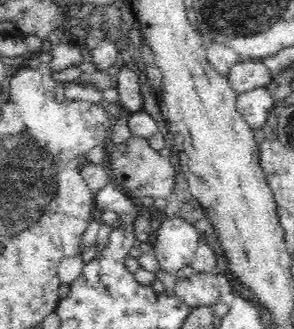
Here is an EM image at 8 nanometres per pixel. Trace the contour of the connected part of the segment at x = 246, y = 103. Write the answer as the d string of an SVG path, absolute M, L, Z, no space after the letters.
M267 88L252 90L246 94L239 94L238 109L244 120L254 130L264 130L270 124L270 116L274 110L274 97Z

